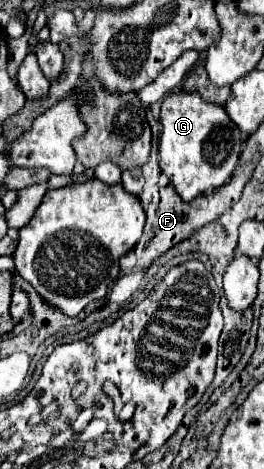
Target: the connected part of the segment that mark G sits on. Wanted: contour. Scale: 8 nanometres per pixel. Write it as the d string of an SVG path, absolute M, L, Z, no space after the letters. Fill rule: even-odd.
M174 92L162 102L160 124L160 168L170 178L182 200L194 200L198 194L208 194L210 190L216 190L216 186L228 182L242 152L242 132L230 122L230 116L222 106L202 100L198 92Z

